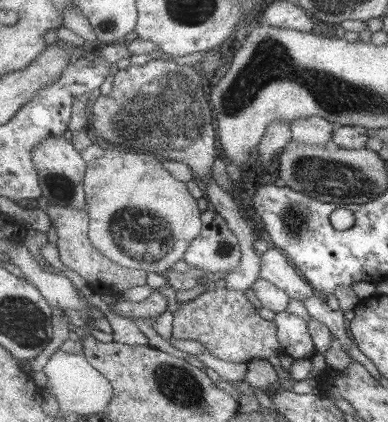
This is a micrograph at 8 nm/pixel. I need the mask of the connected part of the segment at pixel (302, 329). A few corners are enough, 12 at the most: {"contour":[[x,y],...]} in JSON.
{"contour":[[291,312],[273,322],[283,353],[310,359],[318,350],[308,321]]}

